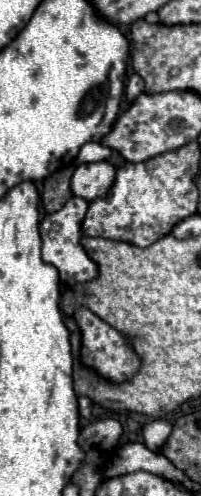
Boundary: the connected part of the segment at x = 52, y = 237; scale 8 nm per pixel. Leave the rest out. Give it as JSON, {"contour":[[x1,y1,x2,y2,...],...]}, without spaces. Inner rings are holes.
{"contour":[[72,196,64,204,62,210,58,210,54,214,46,214,39,226,42,240,42,260,52,264,58,270,60,280,68,286,78,284,78,282,88,282,88,280,96,278,96,274,98,274,96,264,88,258,88,254,80,246,80,236,82,236,80,224,84,220,86,210,88,210,88,202,84,198]]}

